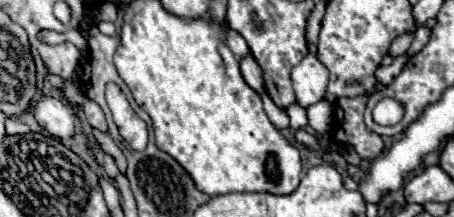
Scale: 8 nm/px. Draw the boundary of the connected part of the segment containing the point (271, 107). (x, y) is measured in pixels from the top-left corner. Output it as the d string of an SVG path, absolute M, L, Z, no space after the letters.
M262 94L262 102L264 102L264 110L266 110L270 122L272 122L278 130L284 130L284 126L286 126L286 112L280 110L280 108L270 100L268 94Z

